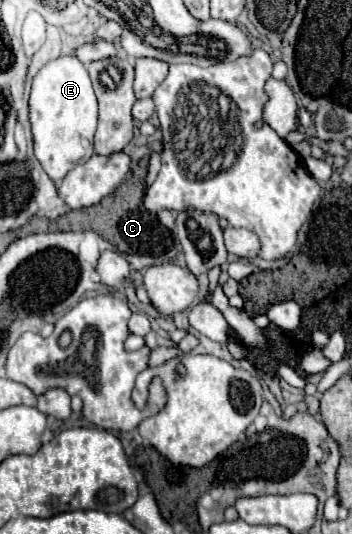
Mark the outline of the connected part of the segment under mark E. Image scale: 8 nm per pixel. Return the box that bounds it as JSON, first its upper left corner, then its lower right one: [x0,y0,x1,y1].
[30,56,98,182]

